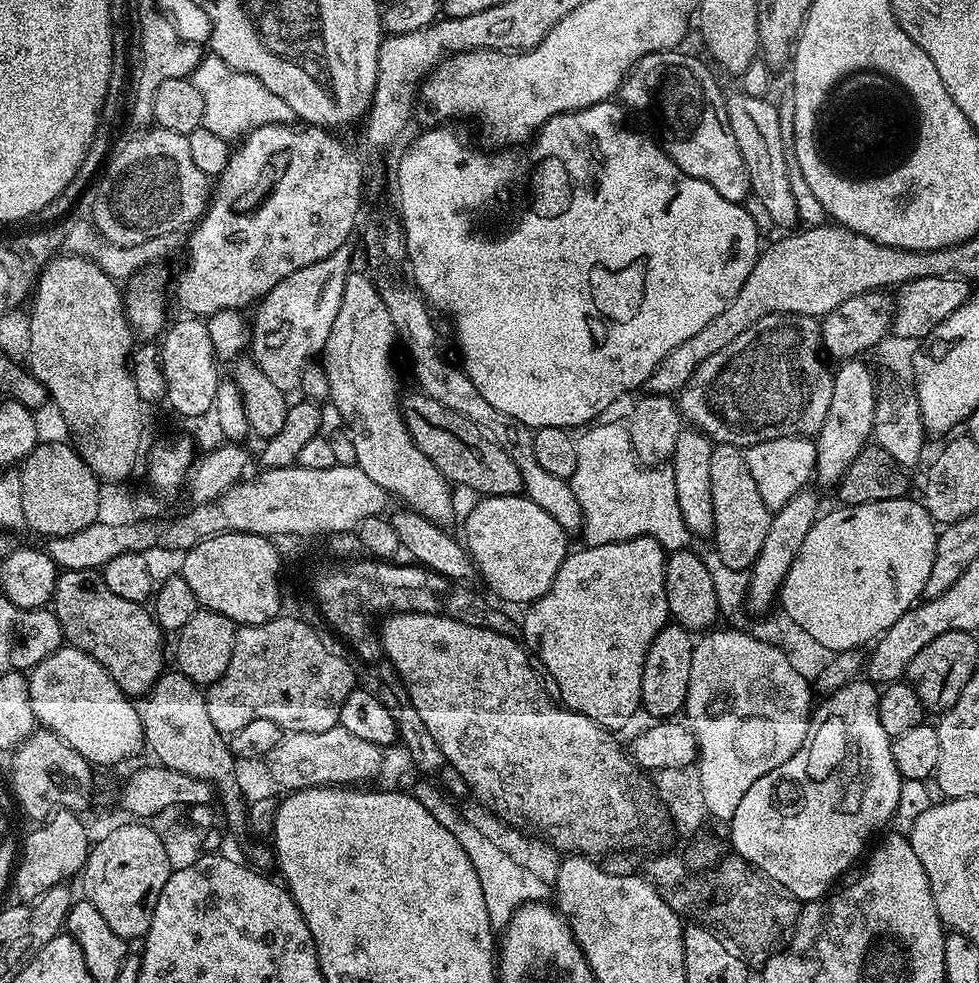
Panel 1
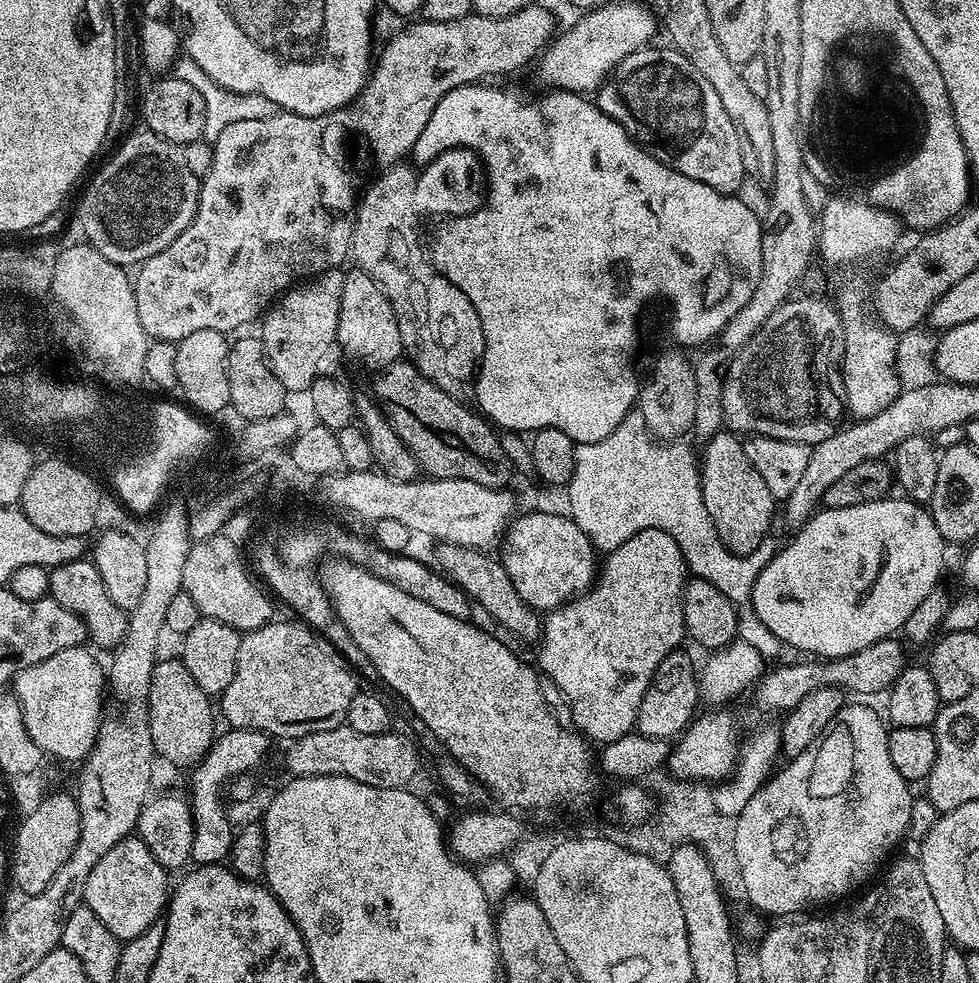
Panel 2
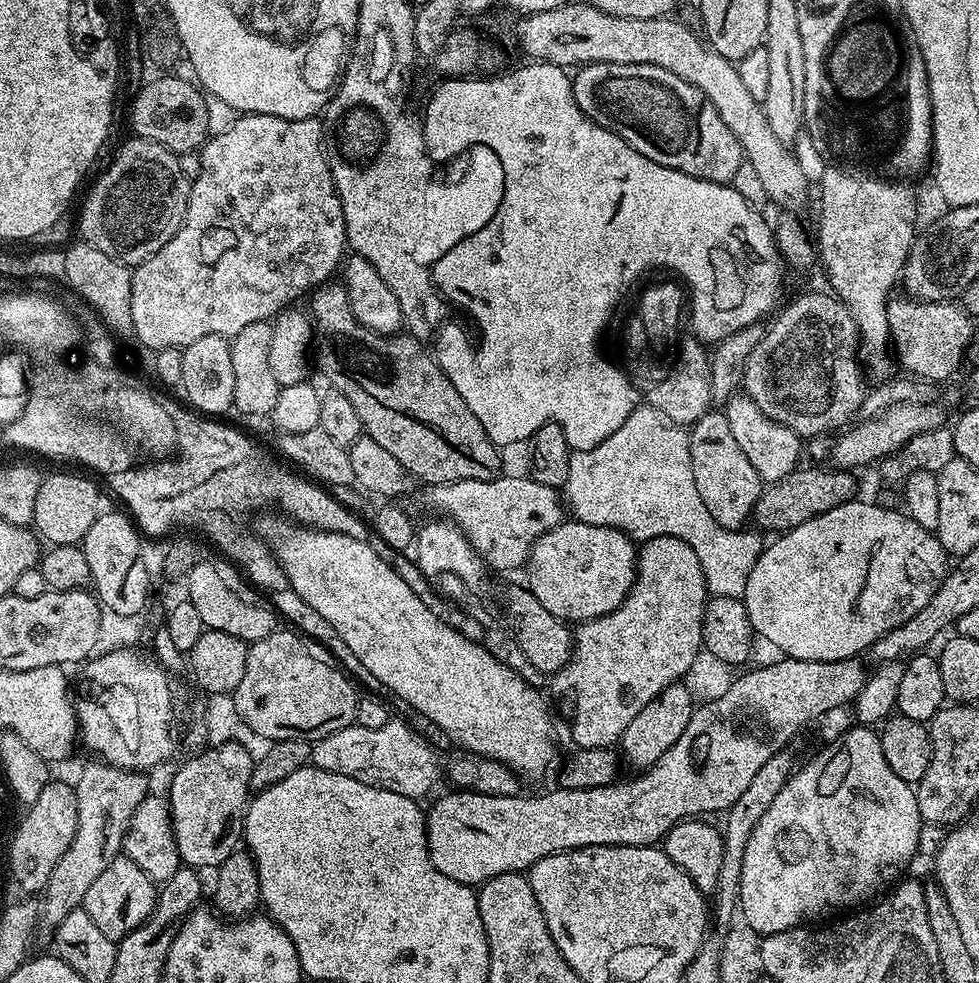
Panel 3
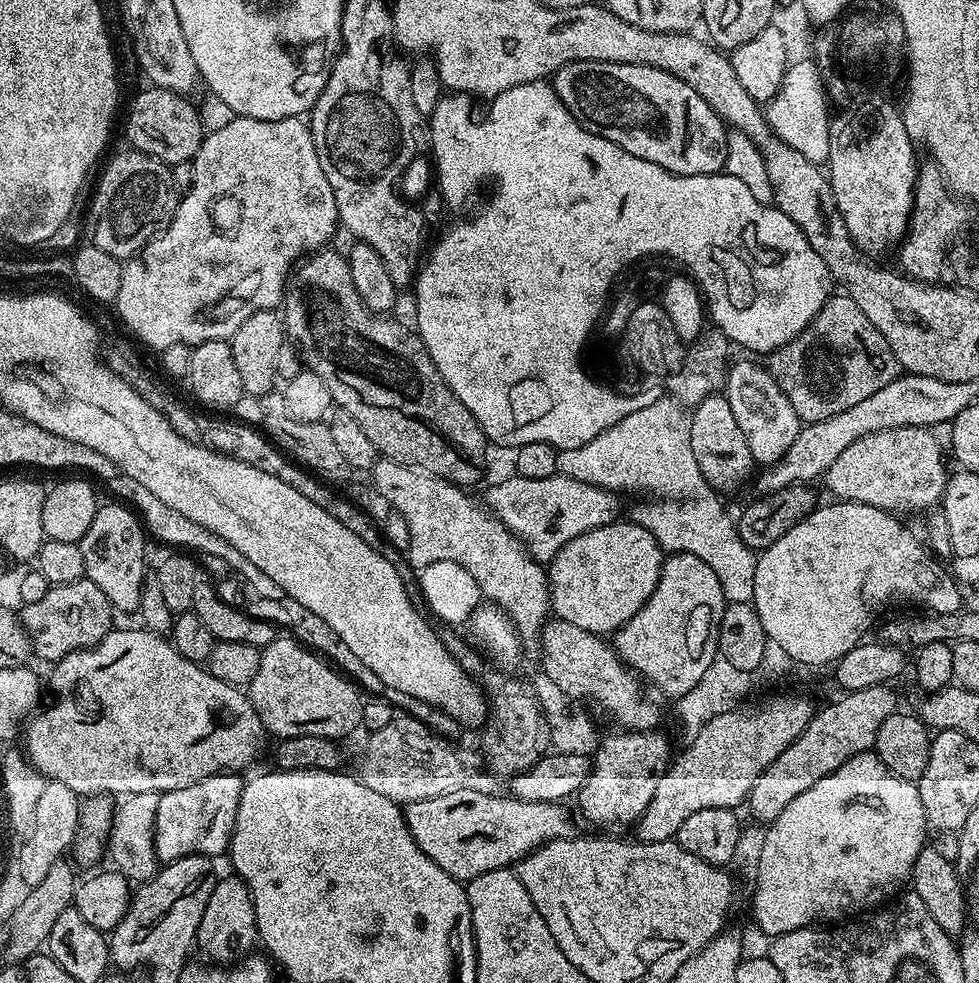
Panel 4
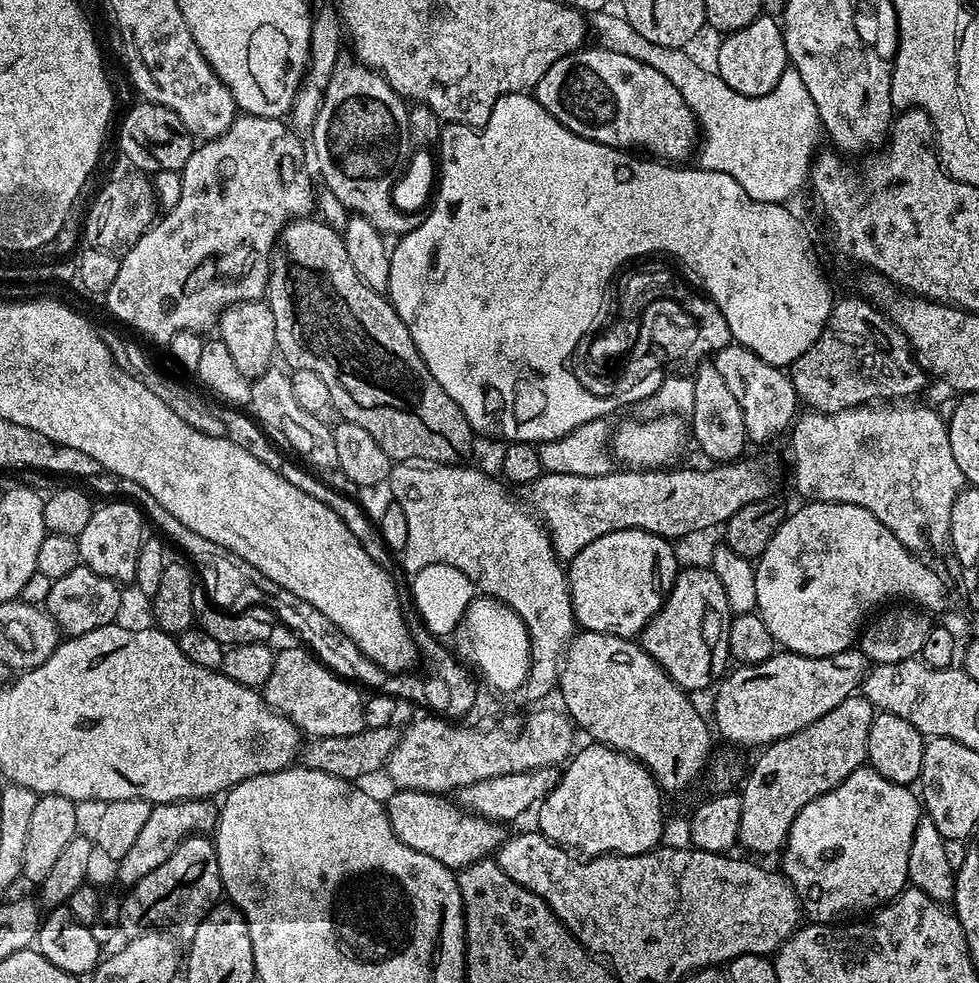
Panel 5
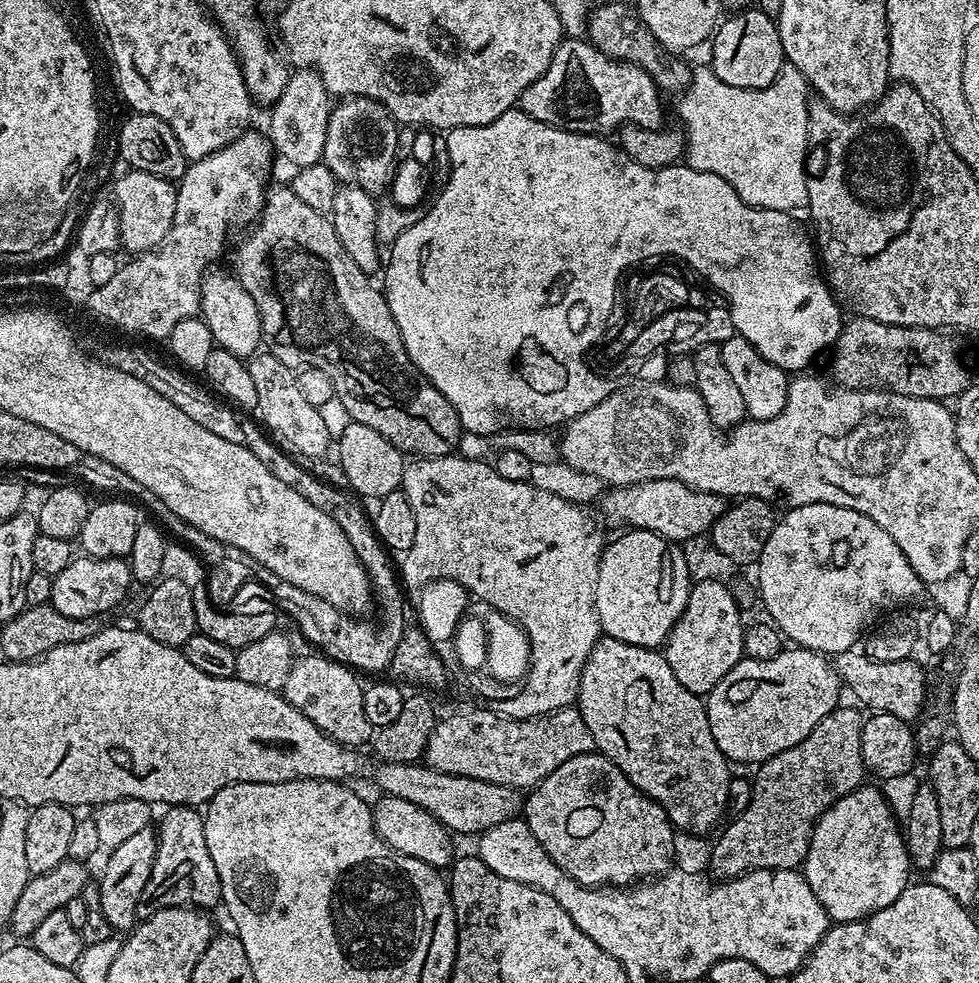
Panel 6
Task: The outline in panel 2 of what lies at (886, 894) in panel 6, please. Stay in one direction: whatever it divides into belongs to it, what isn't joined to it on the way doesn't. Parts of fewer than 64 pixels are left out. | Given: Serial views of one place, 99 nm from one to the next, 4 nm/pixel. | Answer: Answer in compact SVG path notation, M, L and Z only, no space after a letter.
M848 702L838 710L838 714L824 729L823 736L816 741L814 747L807 753L806 761L808 760L808 764L803 764L805 761L800 758L789 759L787 761L788 768L782 769L780 773L777 771L775 774L769 775L762 787L754 794L754 798L750 798L750 802L746 802L746 806L742 806L742 814L734 817L732 837L734 838L734 854L738 854L738 866L742 866L743 895L745 897L748 896L749 902L758 911L765 912L768 916L776 916L772 918L788 918L791 917L788 916L791 912L804 914L807 913L804 912L807 908L812 908L815 904L824 904L827 900L836 900L839 896L844 896L847 892L854 891L855 888L861 887L860 889L863 889L881 871L885 861L893 855L893 853L891 854L892 847L900 839L902 841L905 839L914 799L913 793L908 793L908 788L910 788L909 781L904 780L902 774L898 774L898 769L895 768L894 762L890 762L889 729L886 727L881 713L879 716L874 709L867 708L864 705L867 703L856 703L860 704Z

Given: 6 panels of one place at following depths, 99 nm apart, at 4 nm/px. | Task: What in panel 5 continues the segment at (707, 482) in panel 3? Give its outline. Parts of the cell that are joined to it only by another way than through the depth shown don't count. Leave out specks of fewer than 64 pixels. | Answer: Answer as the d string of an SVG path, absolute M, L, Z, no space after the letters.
M708 362L694 372L694 410L690 413L690 436L712 462L735 462L745 455L744 444L749 443L746 422L742 422L742 406L726 386L715 363Z

